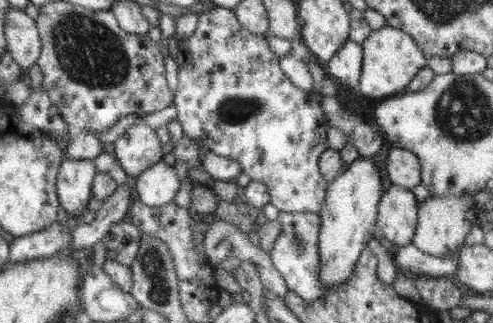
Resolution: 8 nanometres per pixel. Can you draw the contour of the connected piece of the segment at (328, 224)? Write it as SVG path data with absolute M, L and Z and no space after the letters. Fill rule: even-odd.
M359 156L334 180L327 183L324 205L322 211L319 212L321 223L318 235L318 254L320 280L327 285L328 291L351 277L361 252L377 232L375 222L378 206L384 193L382 188L380 171L370 156Z

